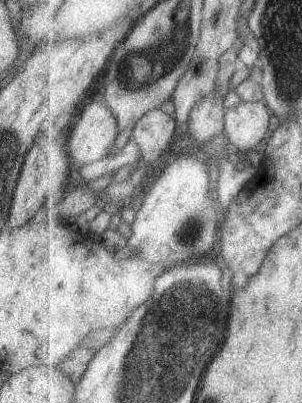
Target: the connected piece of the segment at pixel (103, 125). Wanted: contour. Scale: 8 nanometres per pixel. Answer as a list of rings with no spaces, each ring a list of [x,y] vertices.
[[[100,100],[77,111],[71,123],[69,154],[77,170],[112,155],[120,133],[113,109]]]

